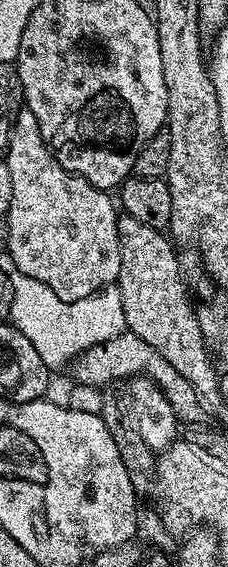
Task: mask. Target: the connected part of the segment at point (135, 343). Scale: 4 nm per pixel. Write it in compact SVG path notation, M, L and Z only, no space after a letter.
M124 332L120 336L112 336L112 340L104 340L92 348L88 348L84 353L79 354L72 363L74 378L82 386L106 386L109 382L121 383L123 380L137 378L139 376L150 378L168 396L168 404L172 404L172 412L177 416L179 423L198 424L201 418L204 418L202 401L200 396L196 396L196 388L152 348L152 344L140 340L140 336Z

